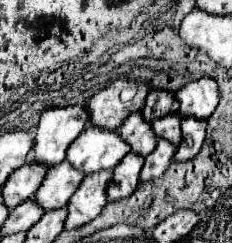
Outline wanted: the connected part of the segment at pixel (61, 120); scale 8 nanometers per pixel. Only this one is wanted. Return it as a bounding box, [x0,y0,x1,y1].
[33,105,87,169]

